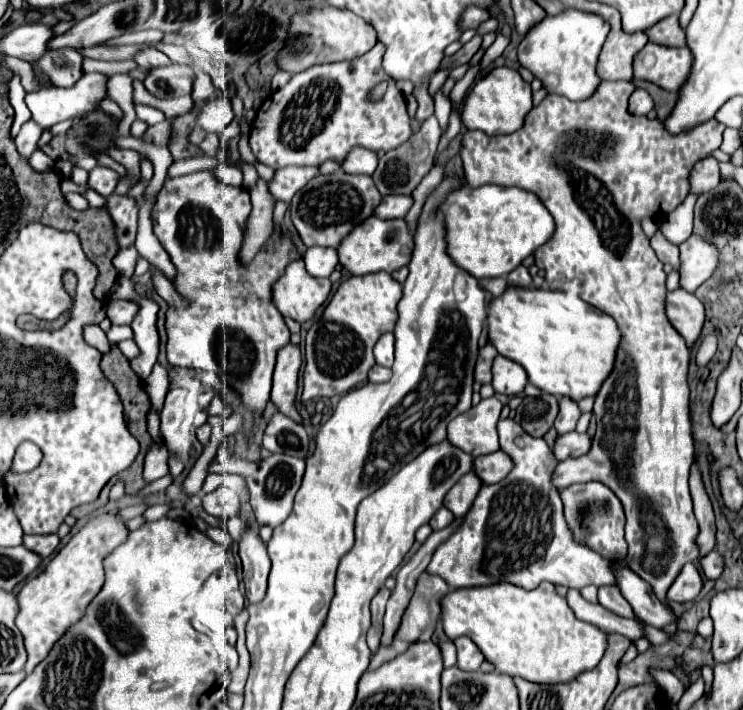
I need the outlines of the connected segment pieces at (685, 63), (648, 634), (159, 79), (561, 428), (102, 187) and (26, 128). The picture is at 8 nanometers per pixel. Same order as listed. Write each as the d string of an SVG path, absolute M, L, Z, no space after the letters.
M646 44L634 58L634 78L658 84L668 92L680 92L692 72L692 54L688 48L670 48Z
M639 619L637 620L644 626L644 635L653 645L661 645L670 641L670 637L664 631L644 624L644 622Z
M170 64L146 74L144 86L156 98L178 98L192 92L194 70L188 64Z
M560 398L560 414L554 422L554 428L558 430L558 434L566 434L572 432L576 428L576 422L580 418L580 410L578 404L570 398Z
M96 166L94 170L90 170L90 178L88 178L88 184L90 188L94 188L100 196L108 198L114 190L116 190L116 184L120 180L120 174L112 168L106 168L106 166Z
M28 120L22 124L18 136L16 136L16 146L18 146L18 152L22 156L30 156L36 148L38 148L38 138L42 134L42 128L40 124L36 124L34 120Z

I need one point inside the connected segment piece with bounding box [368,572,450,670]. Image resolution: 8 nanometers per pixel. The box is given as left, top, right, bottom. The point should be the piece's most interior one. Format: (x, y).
(421, 616)

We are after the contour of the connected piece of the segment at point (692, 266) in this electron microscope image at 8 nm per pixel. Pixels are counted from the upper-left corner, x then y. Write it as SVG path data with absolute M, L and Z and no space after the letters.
M692 234L680 244L680 260L680 284L686 292L696 292L696 288L716 272L720 250L710 240L704 240L704 236Z

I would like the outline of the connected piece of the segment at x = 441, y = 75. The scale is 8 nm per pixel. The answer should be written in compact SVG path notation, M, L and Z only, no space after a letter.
M442 70L437 72L430 81L428 92L433 96L445 83L450 75L450 70Z

